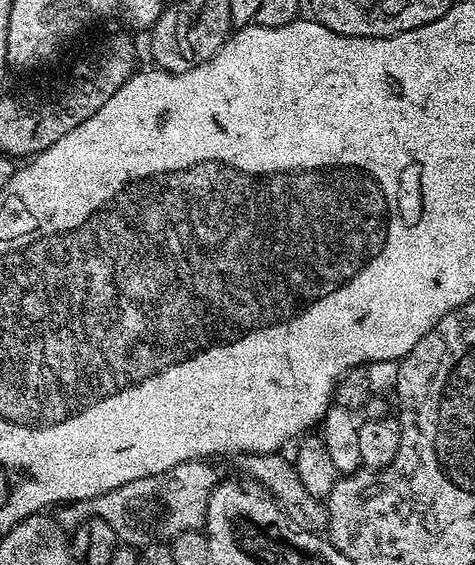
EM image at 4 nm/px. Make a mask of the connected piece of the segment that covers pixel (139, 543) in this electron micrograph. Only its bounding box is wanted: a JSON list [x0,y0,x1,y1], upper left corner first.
[88,460,219,548]

